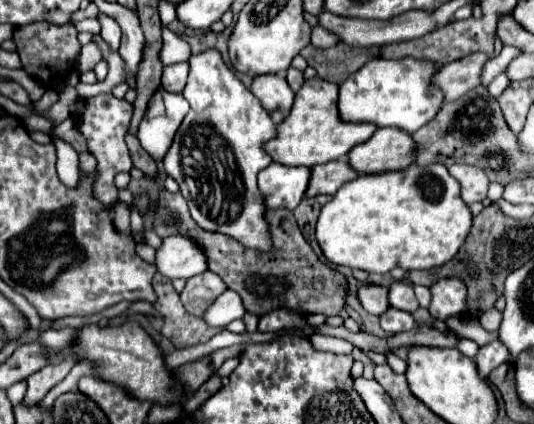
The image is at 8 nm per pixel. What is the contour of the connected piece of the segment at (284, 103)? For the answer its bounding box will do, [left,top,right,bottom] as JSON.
[250,74,294,114]

